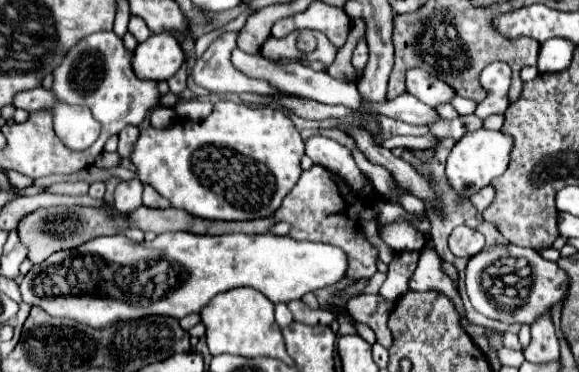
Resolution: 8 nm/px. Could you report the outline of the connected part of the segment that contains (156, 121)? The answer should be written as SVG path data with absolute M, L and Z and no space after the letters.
M156 107L152 113L150 113L150 121L154 127L166 127L170 125L170 121L174 119L174 109L168 109L168 107Z

